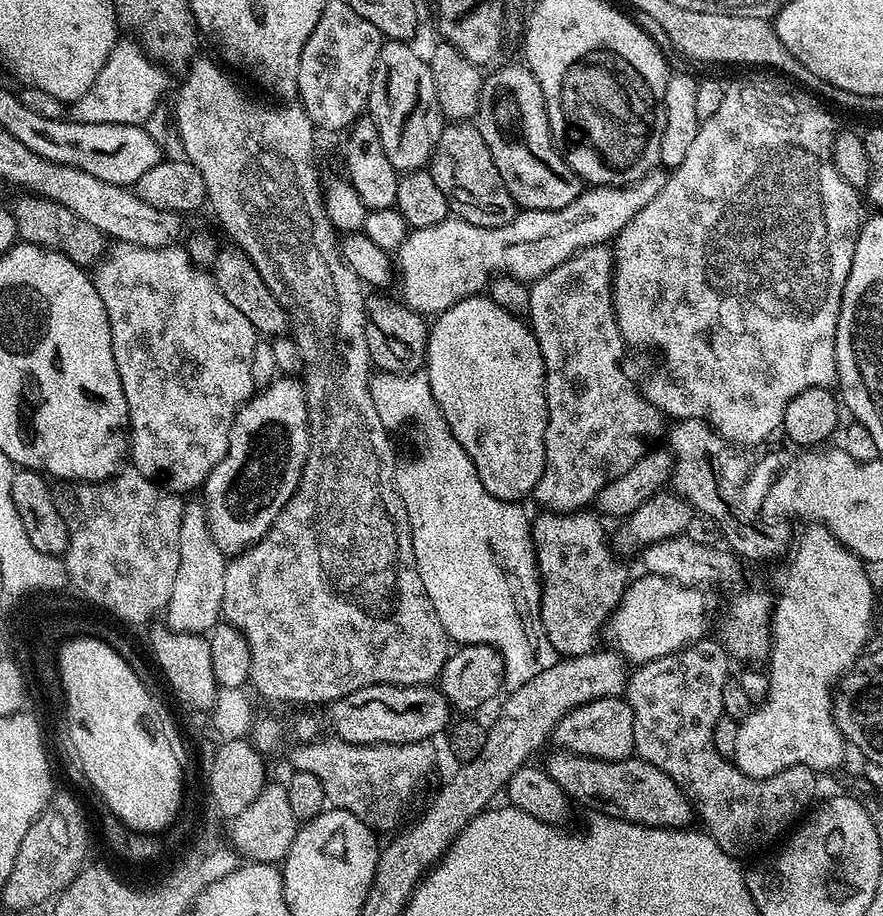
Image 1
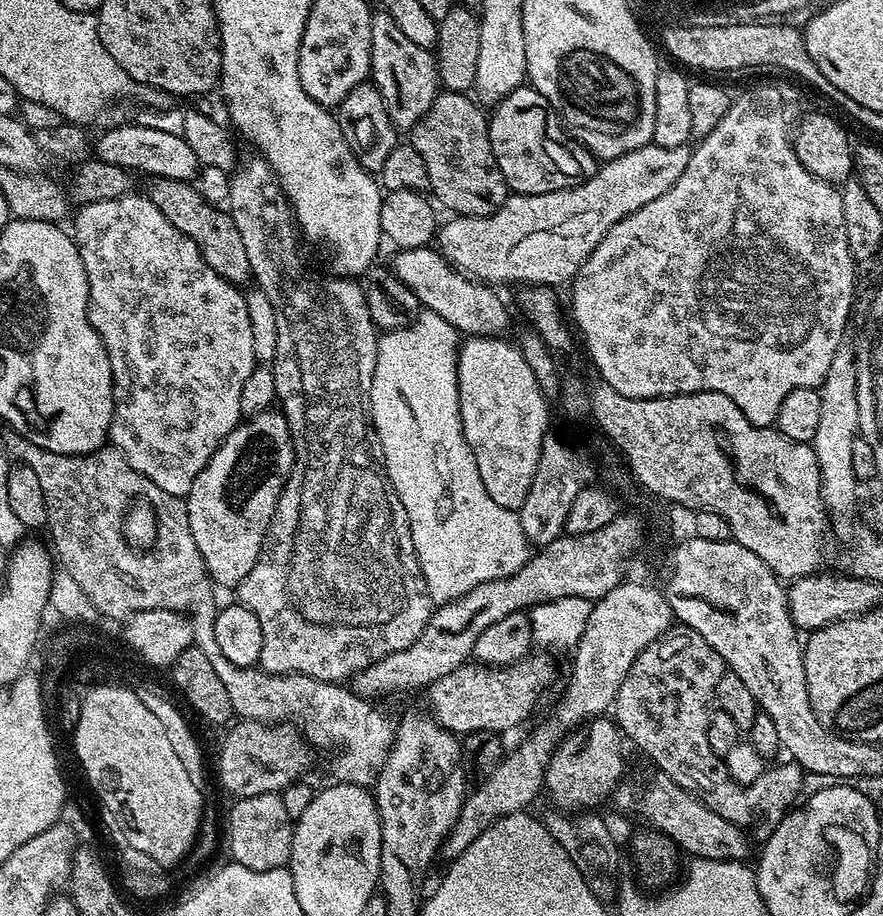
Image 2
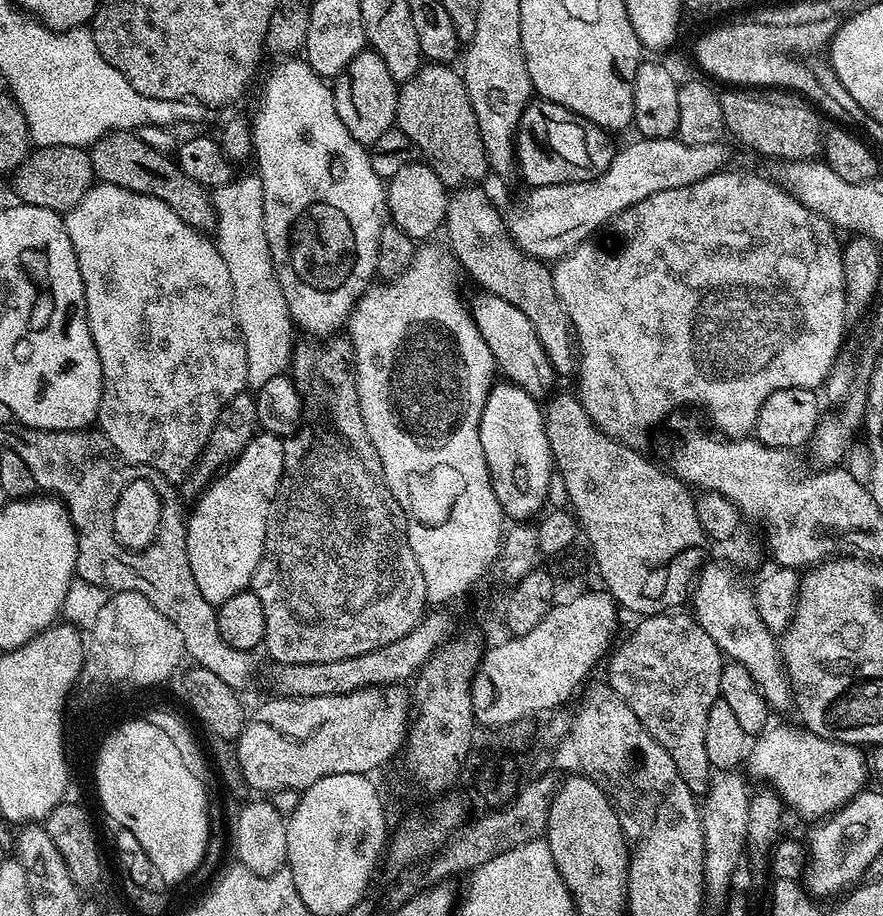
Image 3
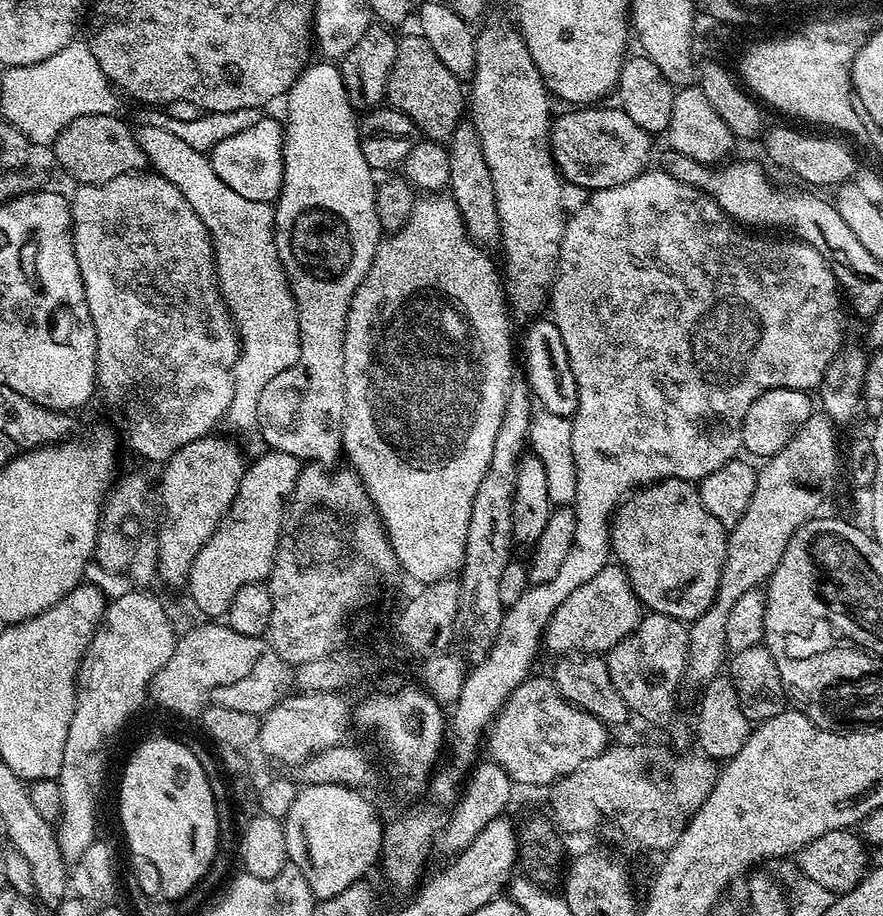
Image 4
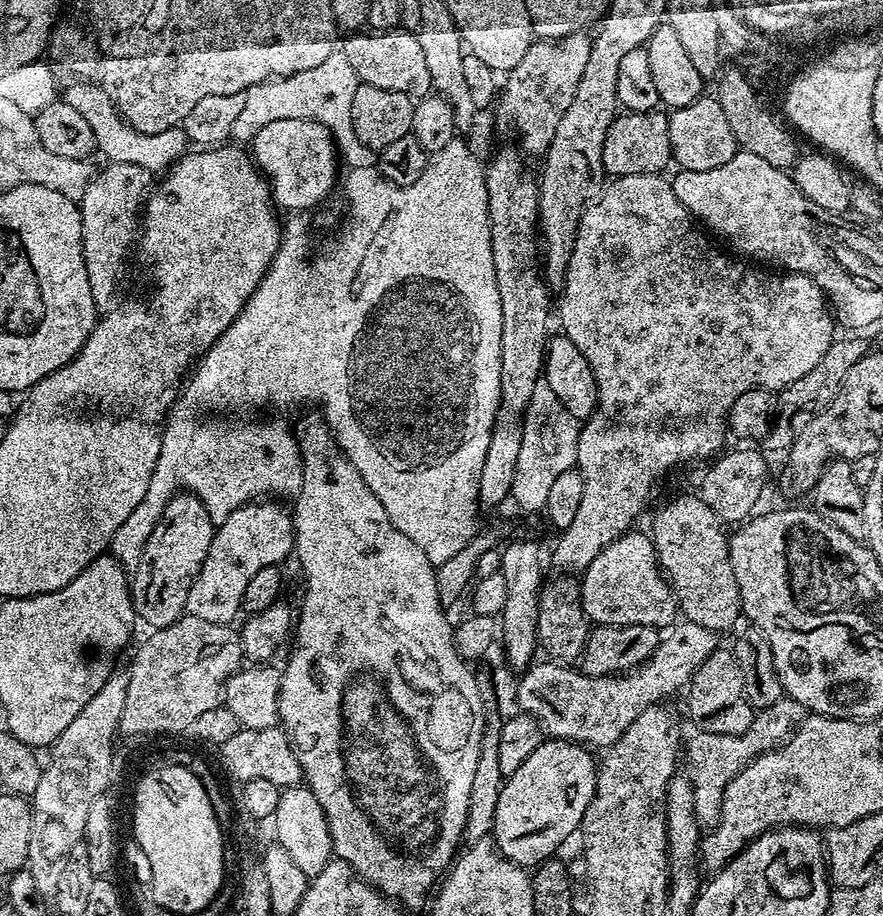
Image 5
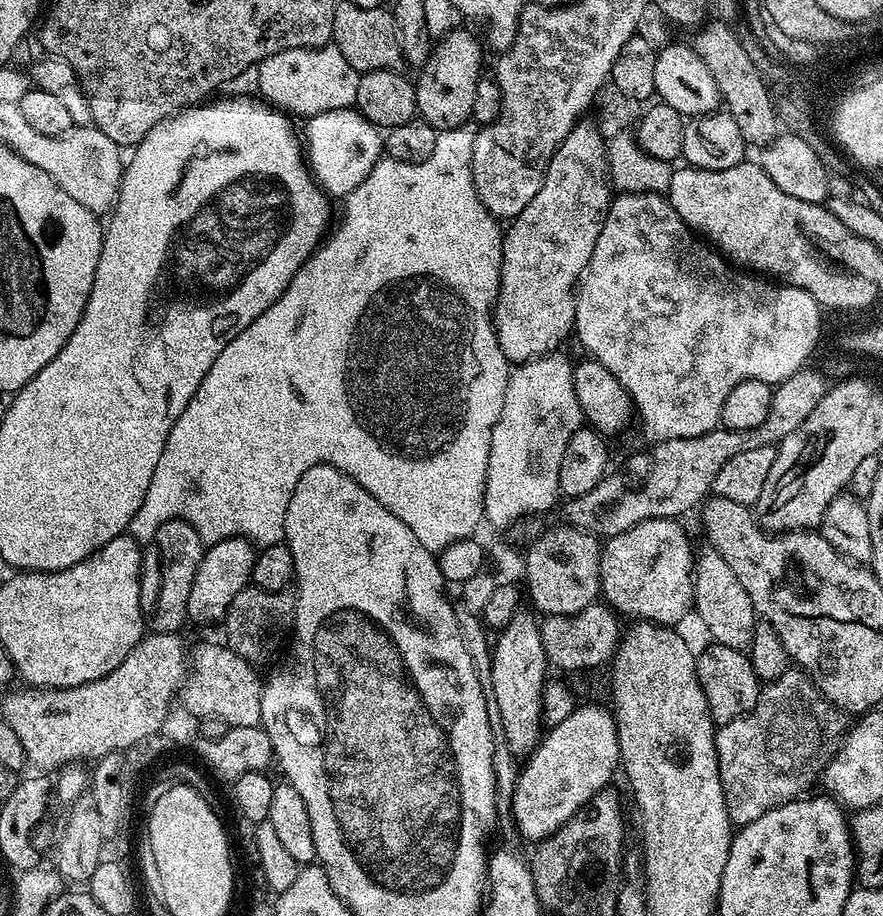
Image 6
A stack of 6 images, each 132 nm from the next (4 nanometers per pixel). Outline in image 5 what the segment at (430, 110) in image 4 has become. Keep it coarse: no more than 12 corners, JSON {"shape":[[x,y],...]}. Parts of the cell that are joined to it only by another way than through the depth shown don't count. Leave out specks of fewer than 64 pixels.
{"shape":[[415,31],[343,37],[361,84],[413,98],[433,91]]}

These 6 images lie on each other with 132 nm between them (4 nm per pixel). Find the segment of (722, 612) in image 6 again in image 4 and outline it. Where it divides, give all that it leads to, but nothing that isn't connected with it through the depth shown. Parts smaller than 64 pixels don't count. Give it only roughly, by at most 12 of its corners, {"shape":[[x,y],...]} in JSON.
{"shape":[[693,481],[637,489],[612,553],[645,609],[716,600],[727,533]]}

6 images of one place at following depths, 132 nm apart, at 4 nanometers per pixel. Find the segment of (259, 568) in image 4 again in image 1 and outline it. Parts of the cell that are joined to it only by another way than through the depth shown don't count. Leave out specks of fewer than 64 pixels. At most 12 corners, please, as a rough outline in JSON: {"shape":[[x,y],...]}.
{"shape":[[299,379],[237,412],[202,485],[225,557],[270,530],[309,446]]}

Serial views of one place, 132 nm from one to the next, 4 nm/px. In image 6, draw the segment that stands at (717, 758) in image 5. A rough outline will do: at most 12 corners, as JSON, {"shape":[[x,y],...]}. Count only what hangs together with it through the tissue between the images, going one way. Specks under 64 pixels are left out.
{"shape":[[803,671],[716,728],[733,825],[803,797],[846,732]]}

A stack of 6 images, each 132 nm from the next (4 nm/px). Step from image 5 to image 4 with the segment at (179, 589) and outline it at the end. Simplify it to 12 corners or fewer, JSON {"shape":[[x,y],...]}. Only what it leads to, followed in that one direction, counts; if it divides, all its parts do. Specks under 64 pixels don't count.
{"shape":[[209,434],[163,463],[156,574],[183,589],[247,468]]}

